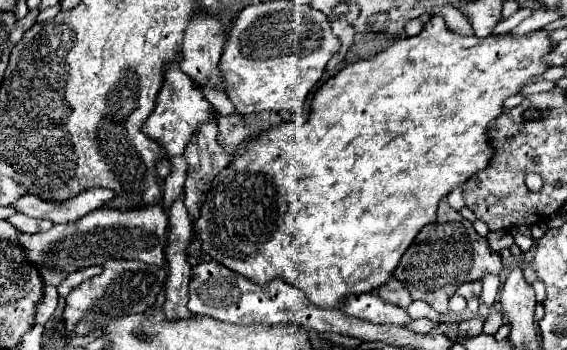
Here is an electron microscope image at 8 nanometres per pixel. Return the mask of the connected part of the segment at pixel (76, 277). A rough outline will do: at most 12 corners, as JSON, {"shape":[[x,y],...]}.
{"shape":[[92,266],[69,274],[57,287],[59,296],[66,297],[84,280],[102,272]]}

